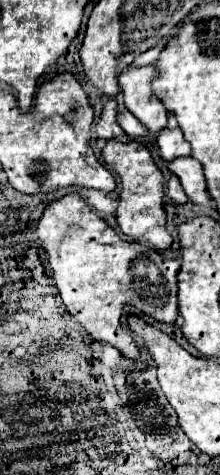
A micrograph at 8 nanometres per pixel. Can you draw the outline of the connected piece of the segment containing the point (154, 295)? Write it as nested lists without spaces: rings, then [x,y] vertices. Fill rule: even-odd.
[[[68,194],[52,202],[44,210],[36,232],[44,244],[44,250],[48,252],[48,262],[66,310],[96,342],[106,342],[122,356],[136,360],[140,350],[136,348],[134,338],[118,332],[120,318],[128,308],[148,314],[156,322],[176,322],[176,274],[180,270],[180,260],[168,260],[160,252],[148,250],[138,242],[124,242],[78,194]]]

